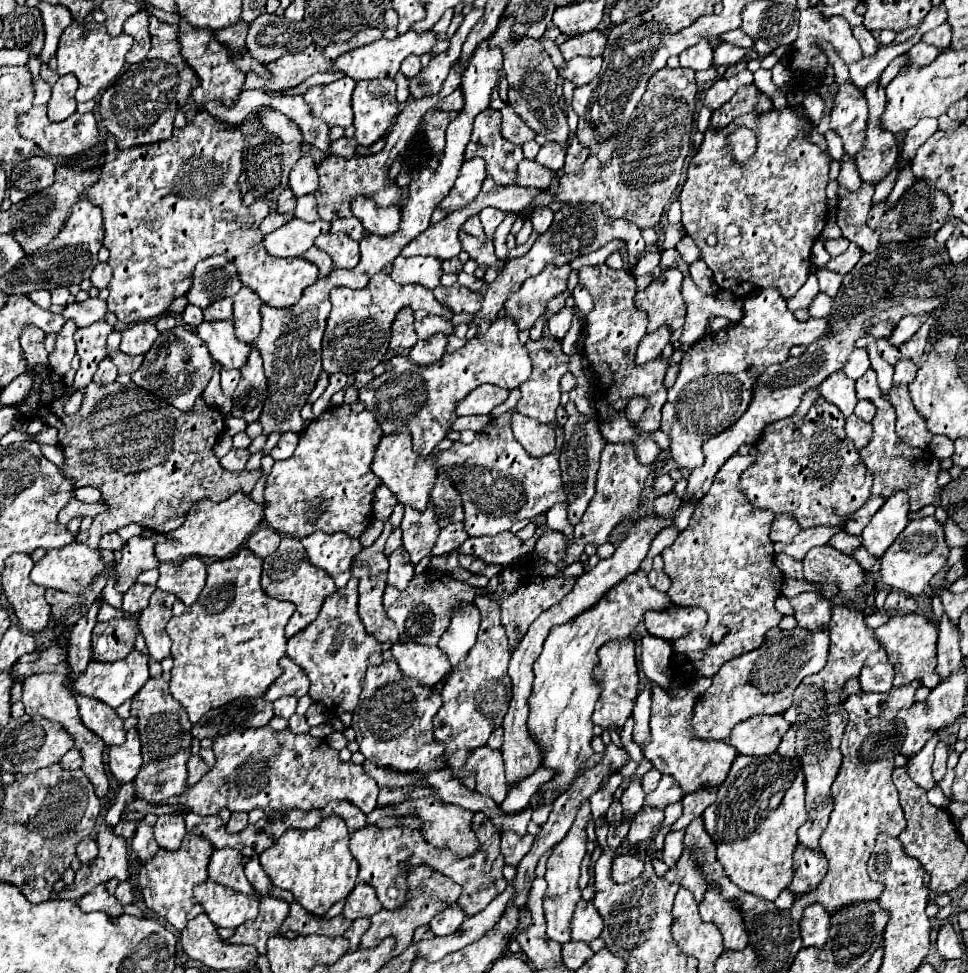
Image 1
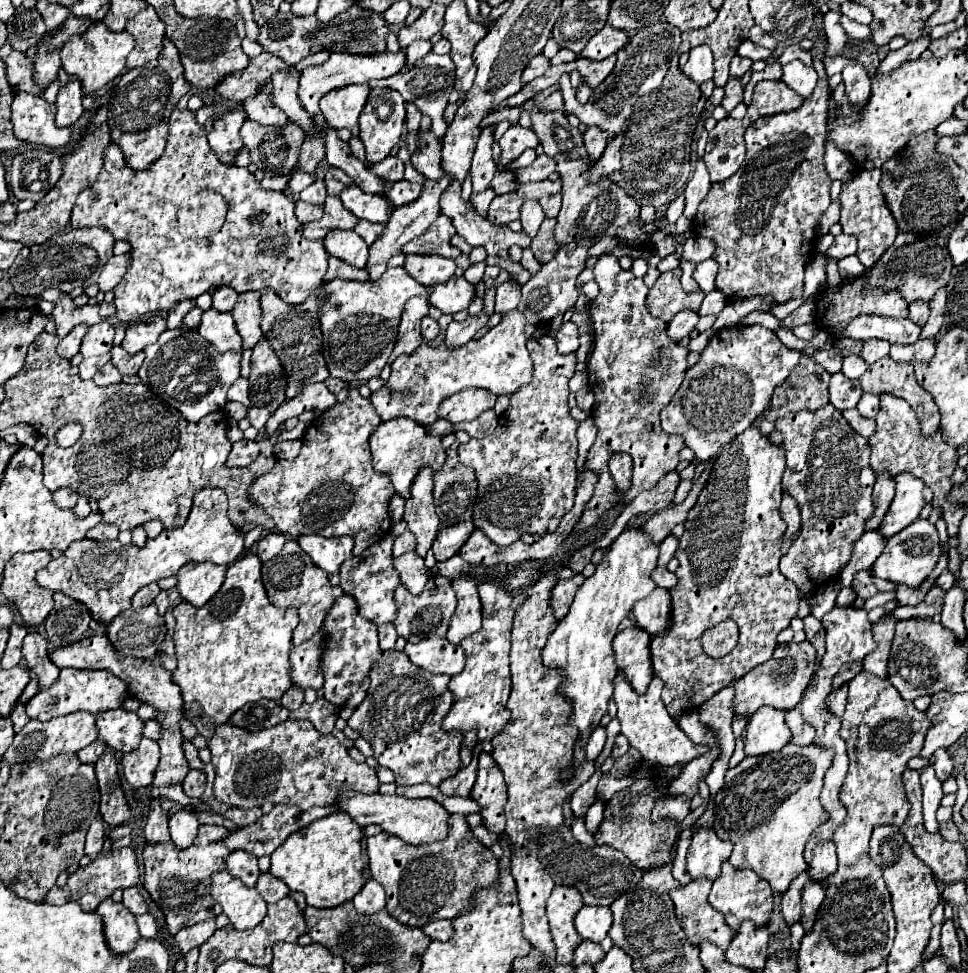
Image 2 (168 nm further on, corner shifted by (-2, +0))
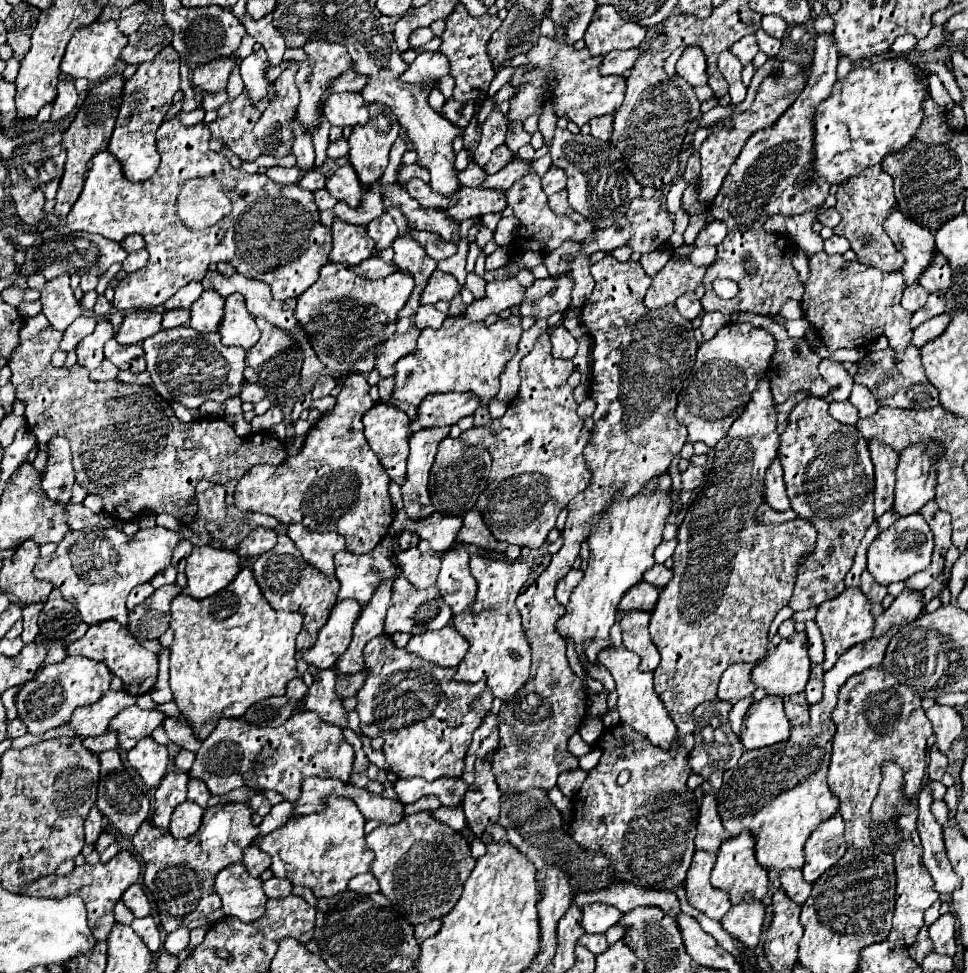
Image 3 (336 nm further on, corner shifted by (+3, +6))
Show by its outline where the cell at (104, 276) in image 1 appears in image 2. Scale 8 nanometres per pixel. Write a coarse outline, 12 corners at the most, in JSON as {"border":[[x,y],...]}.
{"border":[[113,256],[103,266],[99,290],[109,292],[127,272],[129,256]]}

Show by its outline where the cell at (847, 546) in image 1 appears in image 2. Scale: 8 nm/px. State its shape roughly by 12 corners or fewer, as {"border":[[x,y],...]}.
{"border":[[869,530],[853,544],[851,562],[841,570],[839,584],[851,586],[859,570],[869,570],[883,552],[879,532]]}

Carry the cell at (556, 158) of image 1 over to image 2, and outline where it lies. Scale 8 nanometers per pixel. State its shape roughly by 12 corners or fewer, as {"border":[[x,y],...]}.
{"border":[[541,154],[525,170],[517,180],[537,182],[555,172],[555,158]]}

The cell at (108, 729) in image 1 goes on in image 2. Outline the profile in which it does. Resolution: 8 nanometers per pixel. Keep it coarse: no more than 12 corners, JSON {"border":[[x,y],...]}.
{"border":[[123,708],[99,712],[97,740],[119,752],[135,750],[143,720]]}

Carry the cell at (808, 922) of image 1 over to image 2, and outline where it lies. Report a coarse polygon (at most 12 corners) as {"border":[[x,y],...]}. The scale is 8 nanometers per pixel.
{"border":[[819,882],[803,890],[801,924],[813,930],[825,888]]}

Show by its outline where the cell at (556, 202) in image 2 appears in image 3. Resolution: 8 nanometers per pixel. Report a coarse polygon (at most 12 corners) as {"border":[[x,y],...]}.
{"border":[[550,166],[542,176],[542,190],[550,196],[566,186],[562,168]]}

